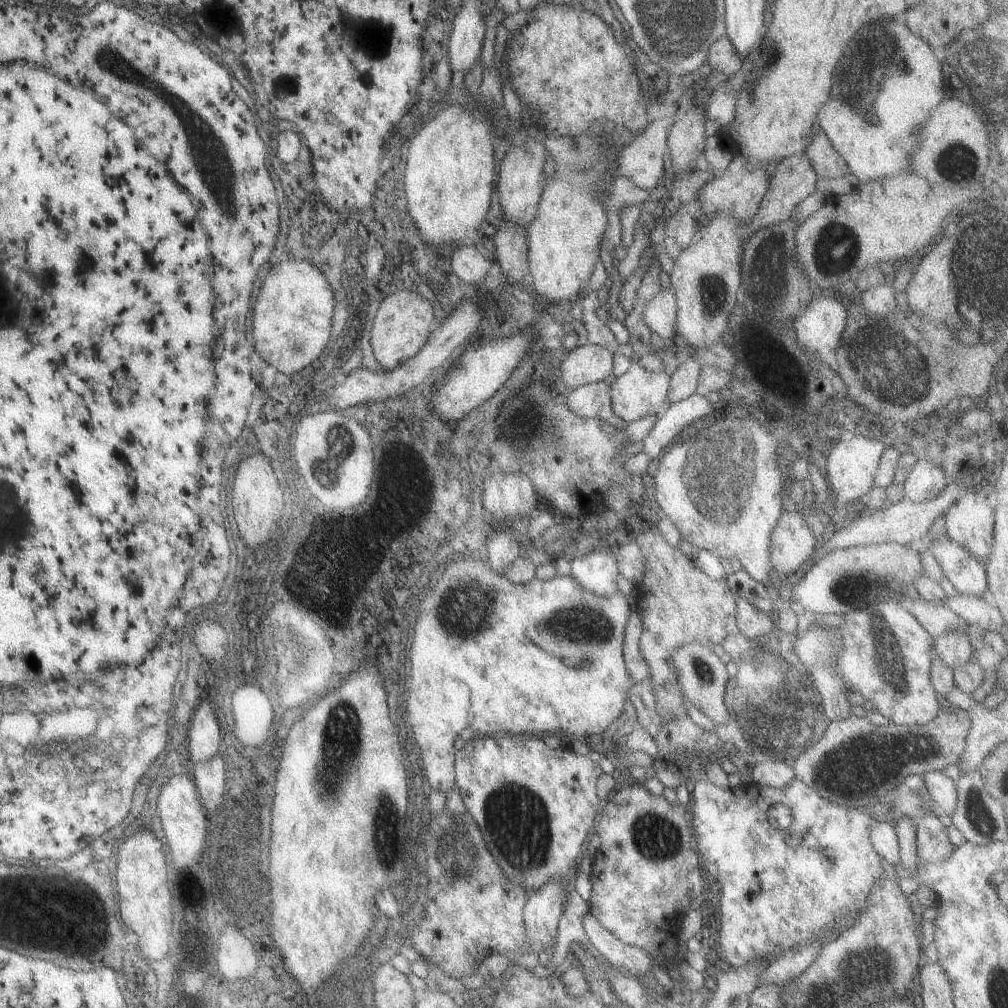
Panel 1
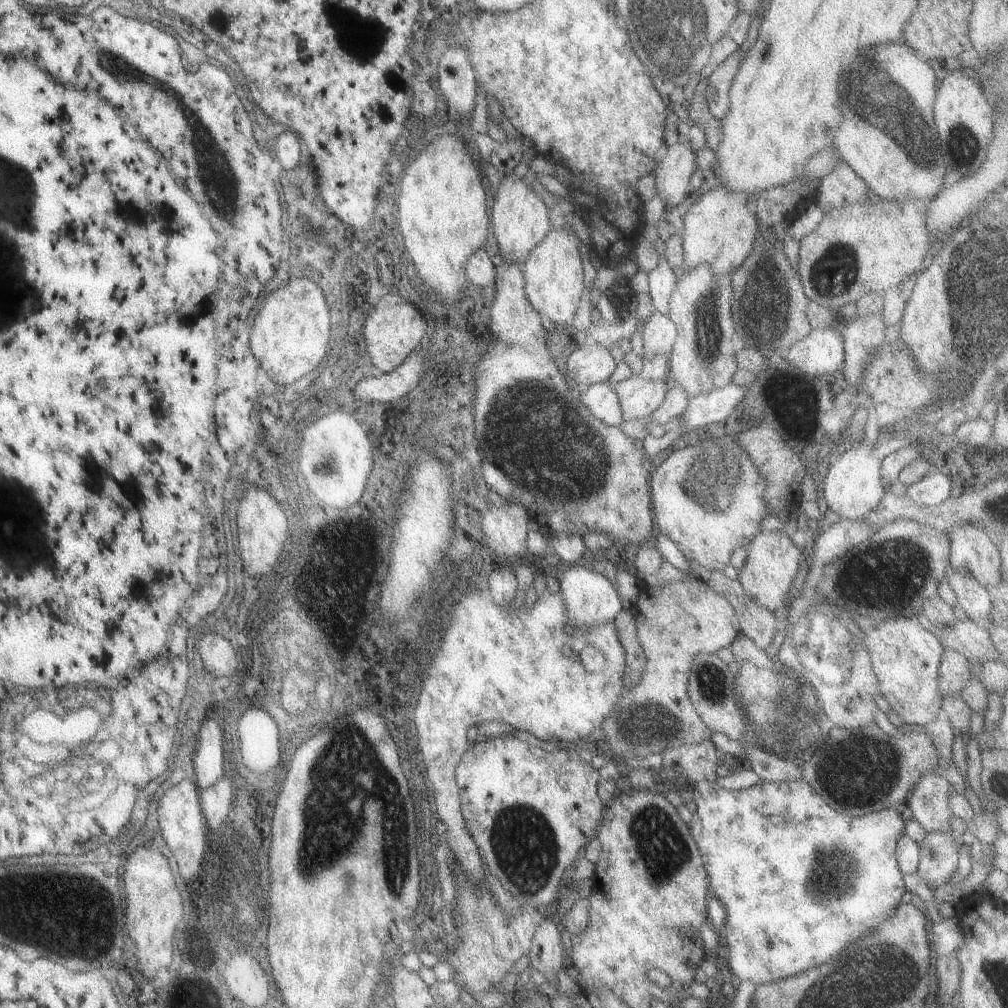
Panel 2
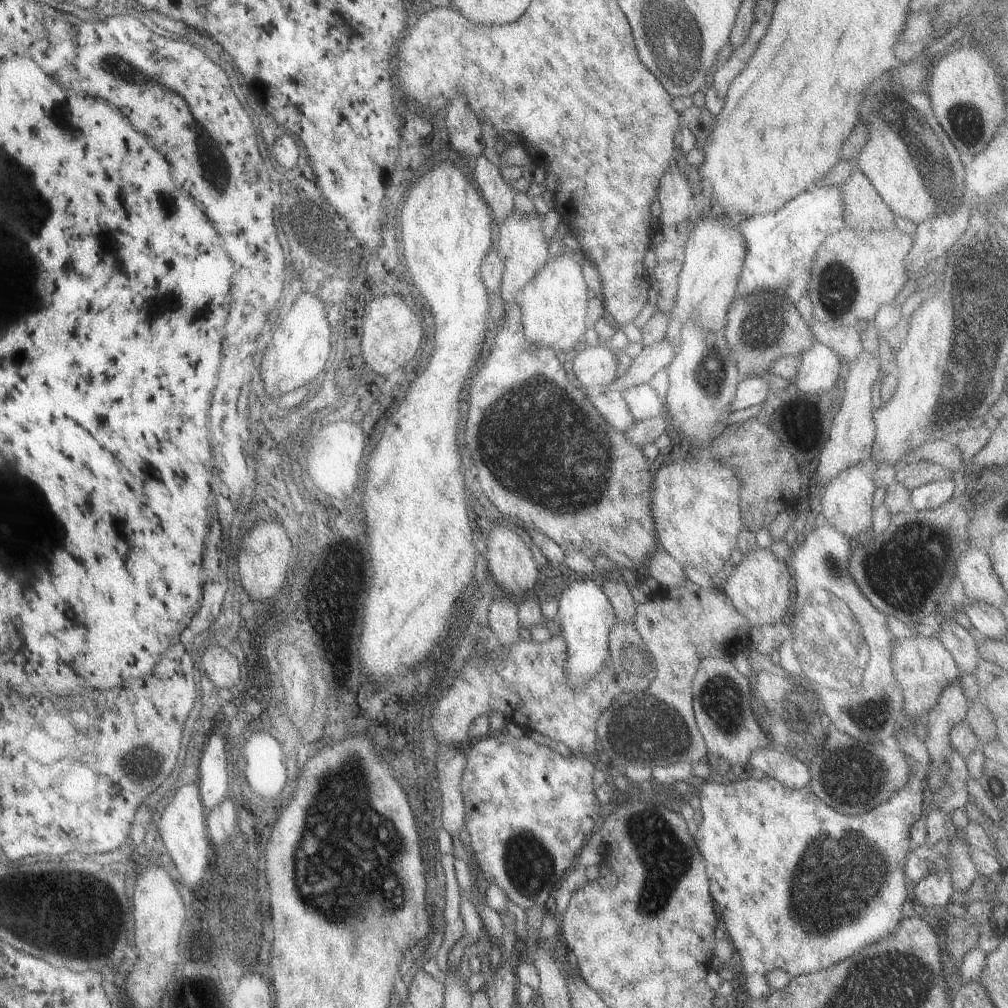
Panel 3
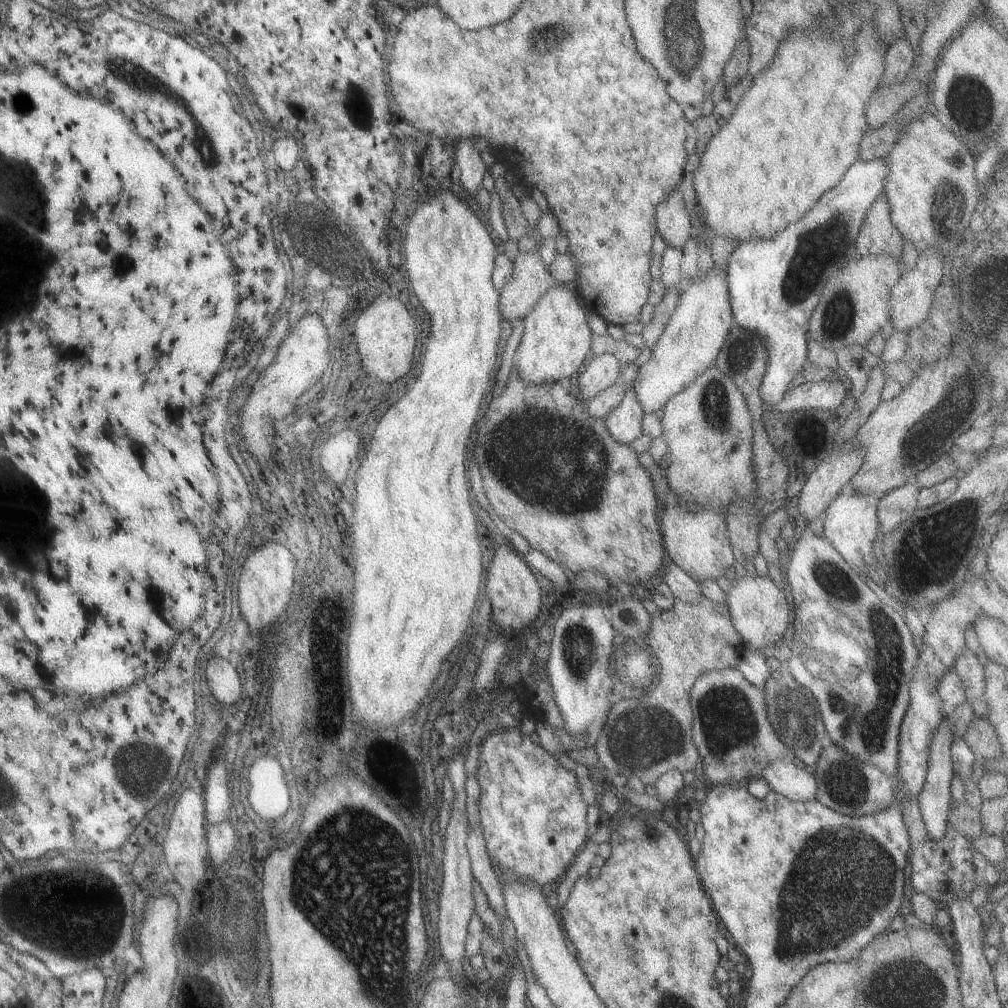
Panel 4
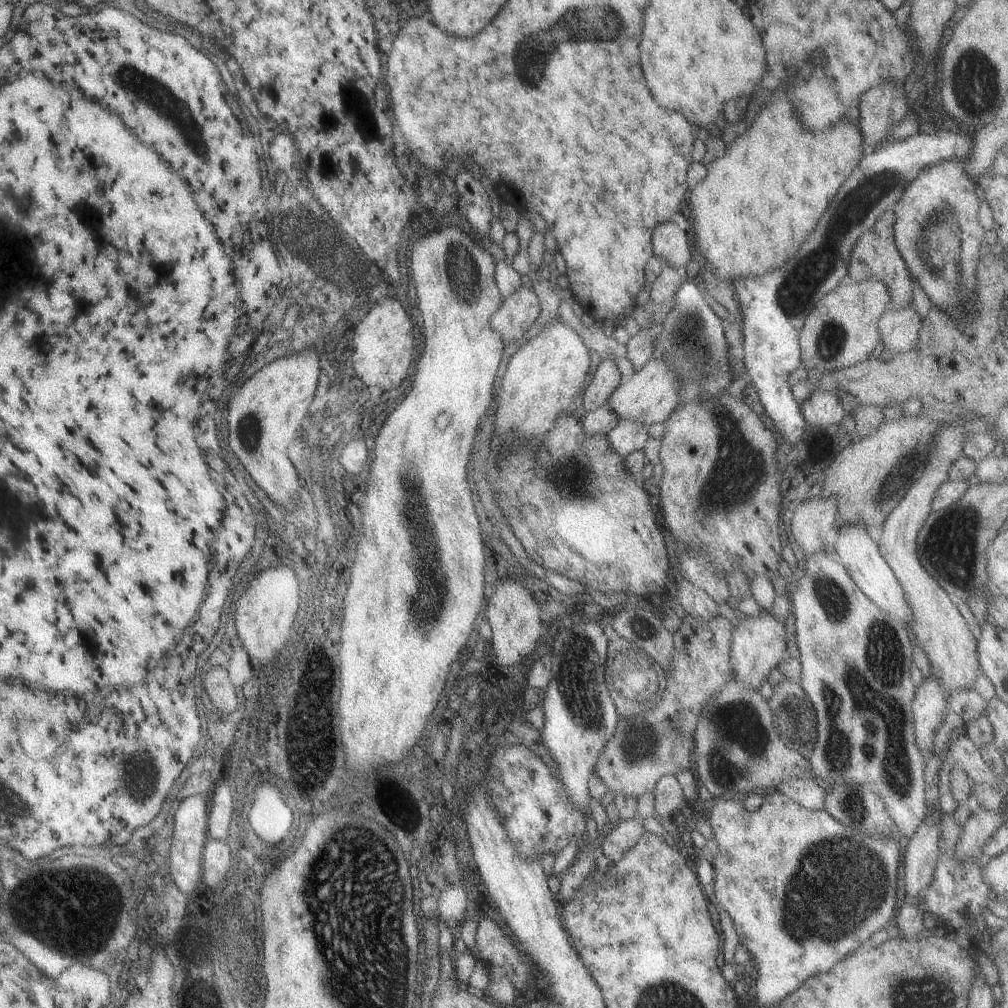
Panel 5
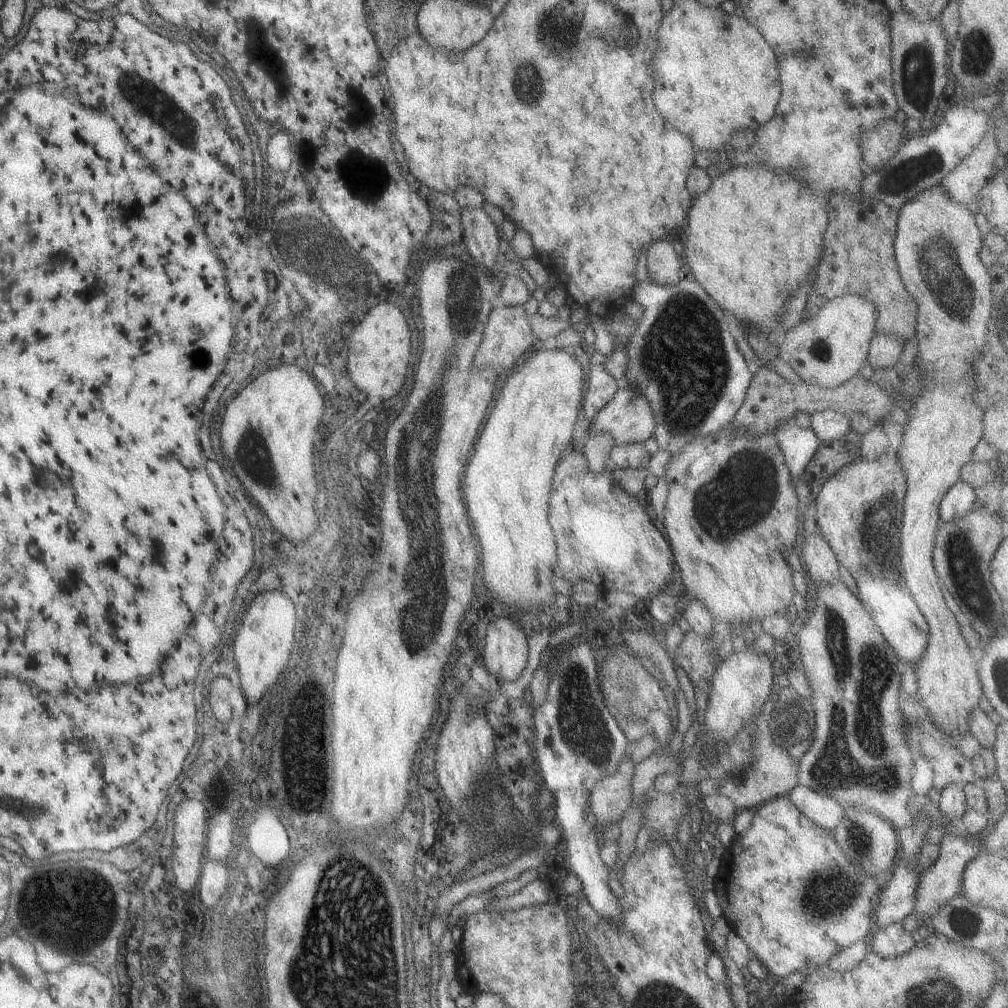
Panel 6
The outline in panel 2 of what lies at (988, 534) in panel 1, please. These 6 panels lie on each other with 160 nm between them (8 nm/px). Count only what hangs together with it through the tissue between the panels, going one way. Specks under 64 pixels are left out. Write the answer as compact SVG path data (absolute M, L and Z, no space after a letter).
M976 526L949 528L949 562L955 572L971 574L971 578L985 586L995 588L999 584L1000 559L997 549L990 542L985 530Z

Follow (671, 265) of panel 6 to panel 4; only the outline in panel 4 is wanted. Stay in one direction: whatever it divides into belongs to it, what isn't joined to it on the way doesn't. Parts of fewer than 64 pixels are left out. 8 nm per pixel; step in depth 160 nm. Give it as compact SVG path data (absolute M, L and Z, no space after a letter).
M673 194L663 198L655 210L655 228L657 234L663 238L666 246L681 248L690 237L690 218L683 206L677 202Z

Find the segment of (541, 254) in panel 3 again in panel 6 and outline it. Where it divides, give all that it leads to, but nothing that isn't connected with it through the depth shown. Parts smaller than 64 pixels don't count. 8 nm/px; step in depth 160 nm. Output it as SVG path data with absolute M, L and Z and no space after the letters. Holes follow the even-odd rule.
M507 305L492 308L485 321L477 350L473 358L473 368L490 367L497 377L505 378L507 372L531 349L535 338L529 326L529 317L525 316L523 305ZM504 375L504 376L502 376Z

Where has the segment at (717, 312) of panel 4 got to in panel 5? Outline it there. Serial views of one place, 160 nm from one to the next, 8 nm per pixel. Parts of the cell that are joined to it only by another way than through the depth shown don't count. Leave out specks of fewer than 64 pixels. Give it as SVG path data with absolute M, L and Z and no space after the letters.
M652 355L640 370L621 380L615 390L608 396L606 405L613 410L617 419L629 418L635 422L641 422L643 426L651 426L655 423L663 423L673 408L679 403L677 392L677 376L675 370L663 362L663 358Z

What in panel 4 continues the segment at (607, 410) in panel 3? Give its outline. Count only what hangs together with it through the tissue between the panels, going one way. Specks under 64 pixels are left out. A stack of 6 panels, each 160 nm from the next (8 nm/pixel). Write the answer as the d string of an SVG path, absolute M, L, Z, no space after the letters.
M626 390L617 406L603 419L607 432L618 443L629 445L641 433L641 406L633 390Z

